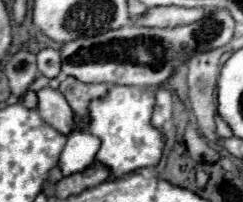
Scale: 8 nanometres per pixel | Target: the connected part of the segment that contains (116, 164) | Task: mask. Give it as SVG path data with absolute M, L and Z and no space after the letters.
M116 85L110 87L110 91L102 99L94 99L90 103L92 123L84 123L82 119L76 121L78 129L100 137L102 147L96 159L106 167L110 167L112 177L118 179L140 167L154 167L160 161L164 139L162 133L150 125L152 109L154 109L154 89L140 91L140 87Z

